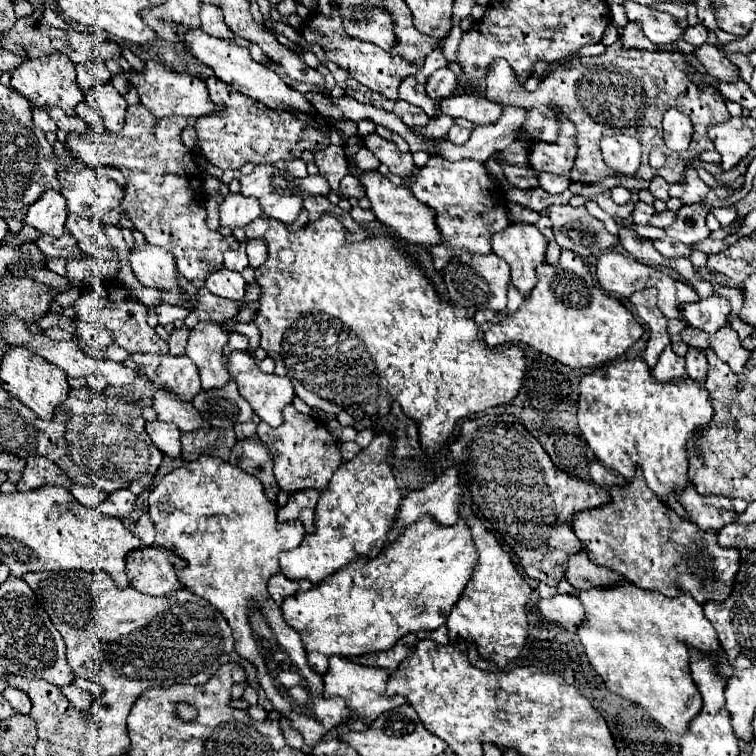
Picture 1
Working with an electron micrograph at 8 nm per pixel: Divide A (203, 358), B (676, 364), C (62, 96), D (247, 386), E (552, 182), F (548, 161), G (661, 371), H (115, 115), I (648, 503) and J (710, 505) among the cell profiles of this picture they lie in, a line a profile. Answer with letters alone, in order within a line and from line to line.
A
B G
C
D
E
F
H
I
J

